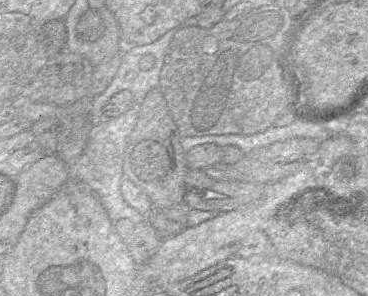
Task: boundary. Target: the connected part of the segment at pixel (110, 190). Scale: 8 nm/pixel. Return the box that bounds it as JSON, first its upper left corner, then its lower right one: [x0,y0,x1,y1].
[68,17,198,224]

